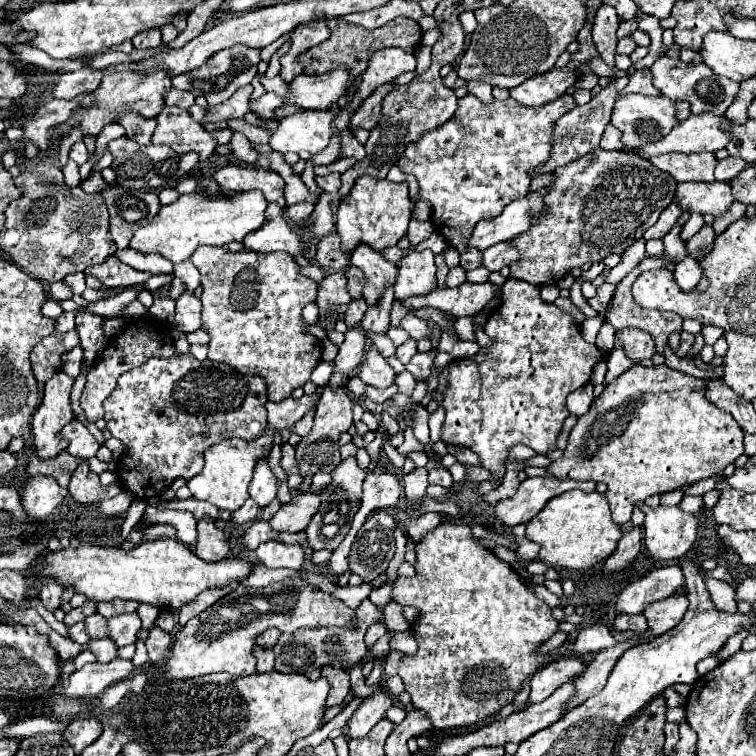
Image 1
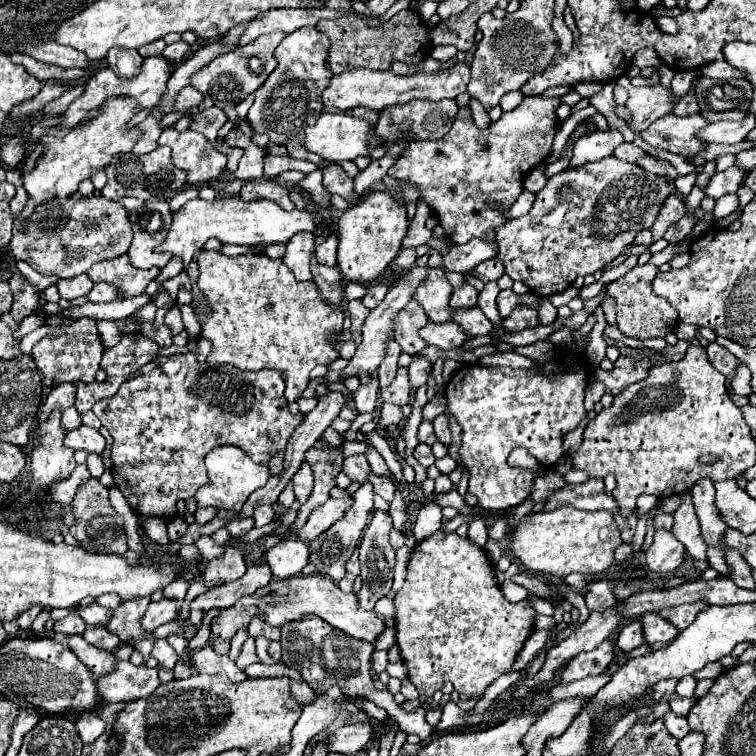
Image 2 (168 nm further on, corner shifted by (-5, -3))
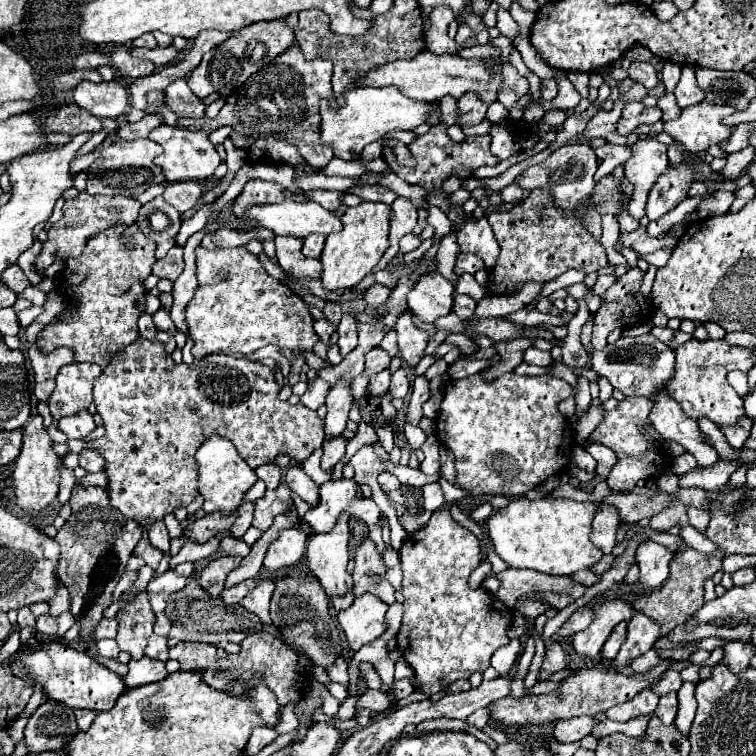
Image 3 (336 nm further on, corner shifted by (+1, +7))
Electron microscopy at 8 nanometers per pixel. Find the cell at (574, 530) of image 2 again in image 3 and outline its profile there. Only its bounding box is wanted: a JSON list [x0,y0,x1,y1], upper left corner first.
[487,498,603,576]

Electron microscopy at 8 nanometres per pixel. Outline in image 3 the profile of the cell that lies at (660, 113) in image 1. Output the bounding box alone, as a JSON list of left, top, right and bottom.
[663,100,733,154]

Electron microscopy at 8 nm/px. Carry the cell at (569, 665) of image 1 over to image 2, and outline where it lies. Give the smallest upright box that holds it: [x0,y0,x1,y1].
[561,640,613,684]

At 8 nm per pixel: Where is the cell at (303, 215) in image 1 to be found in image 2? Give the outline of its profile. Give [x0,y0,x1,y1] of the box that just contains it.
[283,232,313,282]

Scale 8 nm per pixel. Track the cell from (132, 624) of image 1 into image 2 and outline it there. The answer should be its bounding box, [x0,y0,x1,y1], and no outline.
[141,598,177,632]

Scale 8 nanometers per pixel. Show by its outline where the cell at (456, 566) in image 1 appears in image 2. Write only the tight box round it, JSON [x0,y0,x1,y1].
[395,530,535,696]

